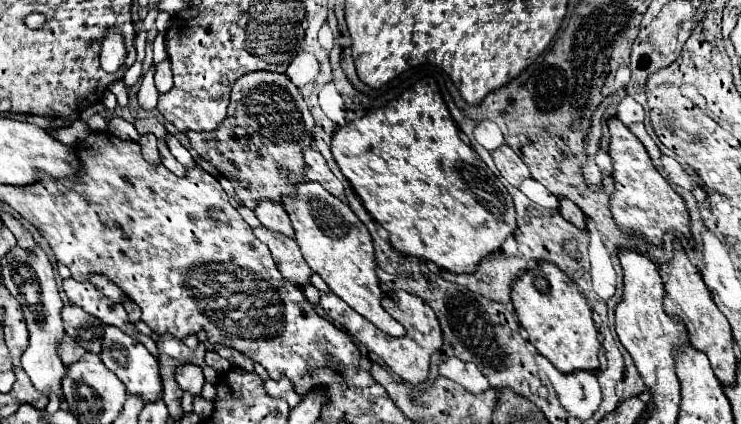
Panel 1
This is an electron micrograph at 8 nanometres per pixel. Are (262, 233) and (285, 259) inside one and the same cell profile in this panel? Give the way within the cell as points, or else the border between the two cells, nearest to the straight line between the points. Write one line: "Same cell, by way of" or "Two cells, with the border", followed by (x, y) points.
Same cell, by way of (277, 243)

